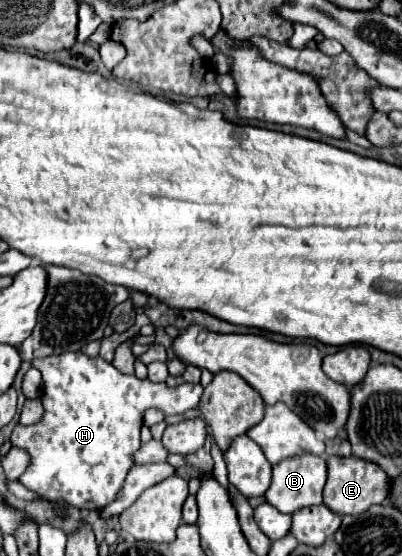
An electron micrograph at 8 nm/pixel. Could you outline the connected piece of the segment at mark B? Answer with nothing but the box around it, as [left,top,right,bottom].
[266,454,326,514]

